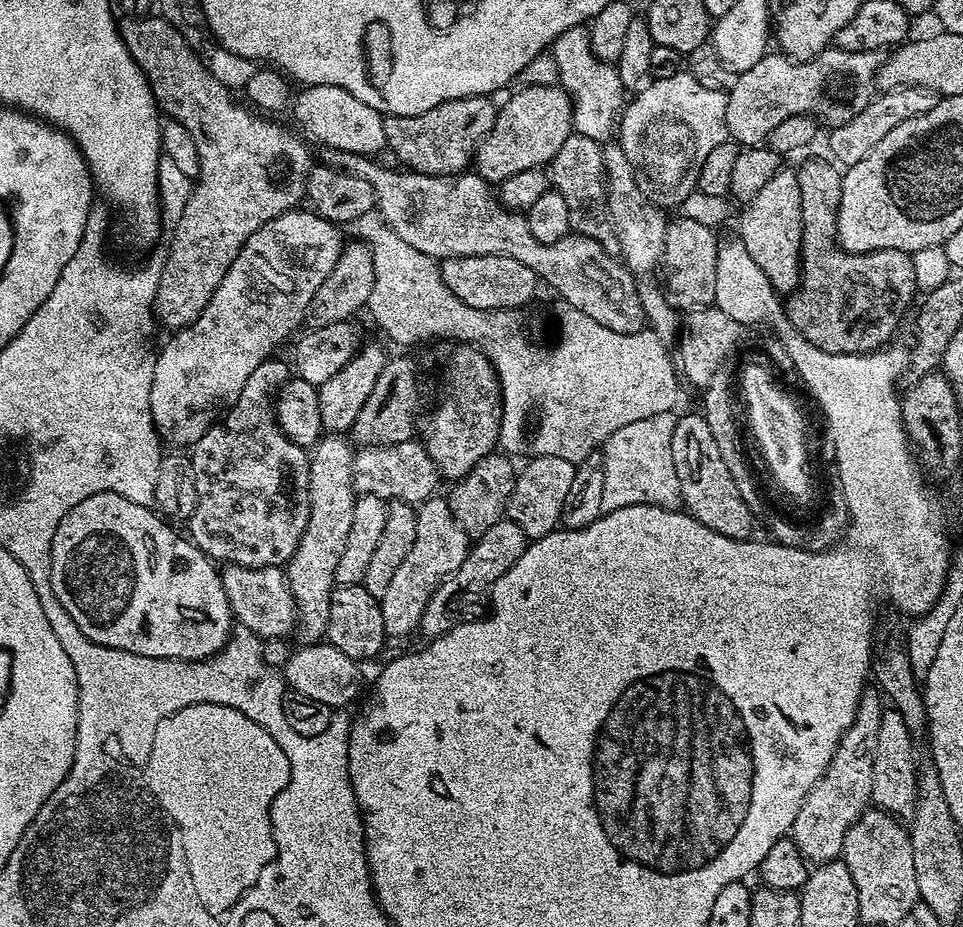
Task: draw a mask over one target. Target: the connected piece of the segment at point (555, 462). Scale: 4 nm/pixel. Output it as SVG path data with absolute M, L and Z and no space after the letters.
M533 455L532 461L517 471L514 490L508 495L506 509L507 519L513 520L528 535L529 541L542 538L546 534L557 531L562 514L562 502L566 502L566 494L574 482L575 464L566 462L566 458Z

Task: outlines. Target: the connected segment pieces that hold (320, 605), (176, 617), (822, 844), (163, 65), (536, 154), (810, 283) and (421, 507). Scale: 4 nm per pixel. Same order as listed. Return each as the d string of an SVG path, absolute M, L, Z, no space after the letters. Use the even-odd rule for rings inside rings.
M324 434L311 449L308 458L308 521L298 542L298 550L294 550L286 565L290 594L296 603L294 636L304 646L327 637L330 594L337 587L334 569L338 566L338 558L342 558L346 538L350 535L350 522L354 519L354 502L358 495L352 486L354 448L344 439L340 434Z
M99 492L98 494L90 494L90 498L82 498L82 502L78 502L78 506L71 508L66 514L66 518L62 518L62 522L52 539L54 594L58 594L58 602L62 602L66 614L70 614L70 618L74 618L74 622L78 622L78 630L82 630L82 634L86 634L86 638L90 638L102 646L126 650L130 654L142 654L146 658L207 660L209 656L215 656L216 653L224 649L225 644L228 643L228 637L234 631L234 617L230 610L230 602L226 598L226 590L220 581L220 572L217 565L209 560L192 543L191 539L185 538L183 535L180 537L171 528L173 525L167 519L161 518L151 507L148 509L146 504L144 502L130 502L130 498L122 498L122 494Z
M865 687L854 722L850 722L846 734L842 734L830 758L830 766L826 766L822 778L818 778L810 794L806 794L798 810L798 818L794 818L790 839L798 846L805 861L813 865L835 860L843 853L846 830L850 830L850 826L854 826L856 819L869 807L874 778L874 749L878 746L882 711L880 700L882 702L881 693L875 687Z
M144 14L139 18L128 18L128 21L119 25L120 37L124 40L126 50L130 50L130 54L134 58L134 62L144 72L145 78L152 91L152 96L156 100L156 106L161 113L169 120L176 120L182 124L190 132L190 137L194 140L194 146L198 150L198 158L200 159L200 176L194 180L192 185L192 193L190 198L186 198L186 210L182 210L182 214L175 217L172 228L172 237L168 240L168 253L165 254L164 260L160 264L160 277L158 278L158 290L156 291L156 306L154 309L155 319L167 330L179 330L190 326L198 318L198 314L202 314L202 310L206 310L206 302L210 302L210 298L214 298L214 290L218 290L218 286L222 282L222 278L226 278L226 270L230 270L230 266L234 262L234 258L238 258L238 250L242 250L244 243L250 238L250 234L254 234L262 226L266 226L266 222L270 222L274 218L278 218L283 212L291 212L297 207L299 200L305 199L304 187L306 186L306 178L308 173L314 167L312 156L308 153L309 145L305 143L299 135L291 136L288 132L283 132L276 124L271 124L271 119L265 118L259 111L253 110L251 107L239 104L235 100L233 93L226 86L222 86L222 82L218 82L218 78L214 78L214 74L210 74L210 70L206 70L206 66L196 56L196 51L186 42L186 38L182 38L180 29L174 27L169 20L164 19L159 14Z
M533 83L527 87L518 89L497 109L494 126L476 148L475 171L488 183L499 184L510 174L550 164L572 134L573 102L562 87Z
M831 159L804 160L795 169L802 194L800 285L786 300L788 321L826 354L862 354L887 345L912 295L917 295L914 262L902 250L848 252L836 242L836 211L842 172Z
M433 494L423 500L416 508L416 517L418 527L414 533L414 546L410 546L410 554L406 554L402 566L398 566L390 587L379 601L382 626L385 637L388 638L408 636L419 627L434 590L438 590L438 586L446 578L450 578L450 574L454 574L458 566L462 566L470 547L470 538L465 535L462 526L458 526L443 495Z

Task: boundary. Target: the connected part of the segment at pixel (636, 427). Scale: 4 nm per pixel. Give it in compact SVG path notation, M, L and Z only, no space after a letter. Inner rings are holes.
M675 411L653 414L651 418L630 422L630 426L622 426L622 430L614 430L614 434L610 434L608 441L602 445L606 466L606 479L602 481L602 513L632 508L635 504L649 504L673 510L681 507L678 470L674 470L674 454L670 454L670 438L674 436L677 419Z

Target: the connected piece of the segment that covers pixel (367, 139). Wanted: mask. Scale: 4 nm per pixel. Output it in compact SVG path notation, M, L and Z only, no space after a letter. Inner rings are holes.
M313 84L300 91L295 93L290 112L291 115L296 115L301 128L299 131L309 141L317 140L318 143L325 144L323 146L325 149L334 152L360 155L374 156L377 155L376 152L380 150L382 152L385 149L383 115L373 107L359 101L358 98L354 98L354 94L329 84Z

